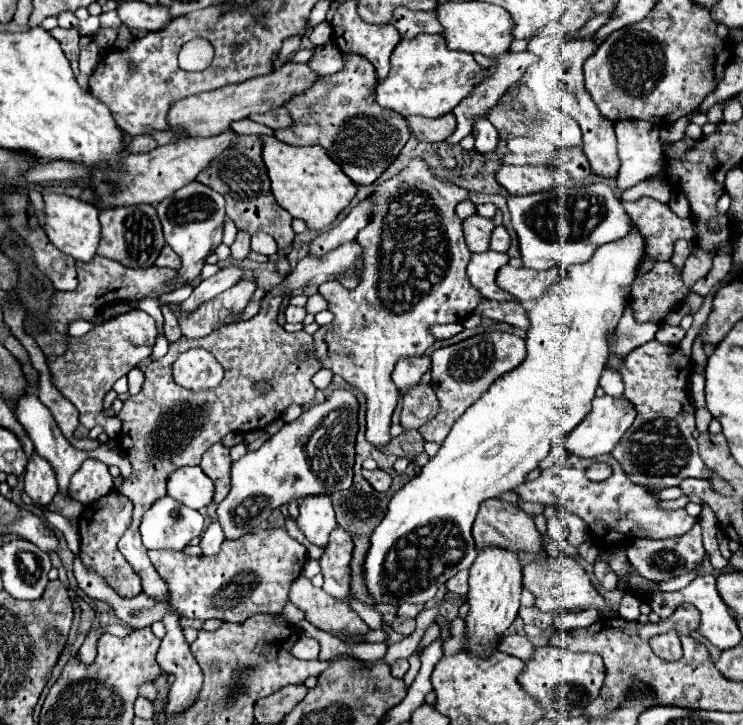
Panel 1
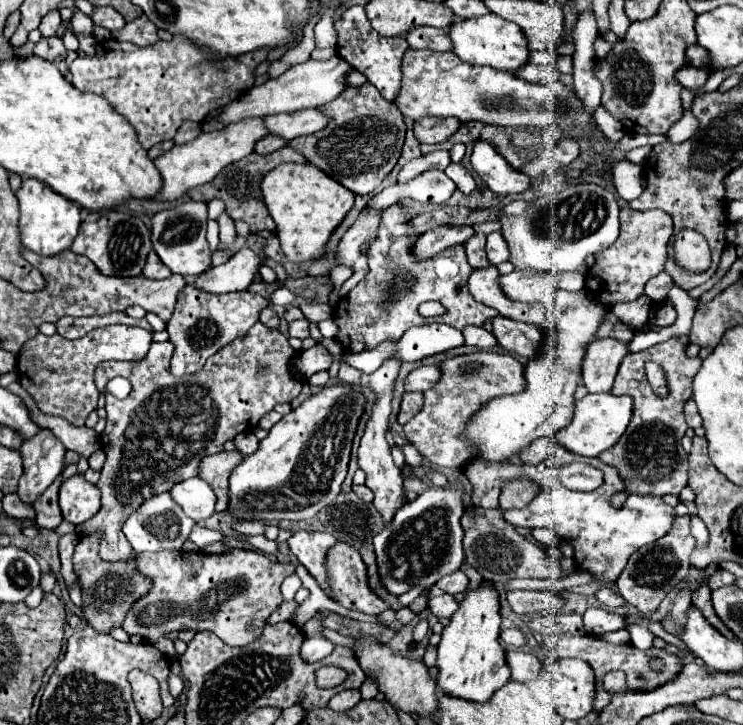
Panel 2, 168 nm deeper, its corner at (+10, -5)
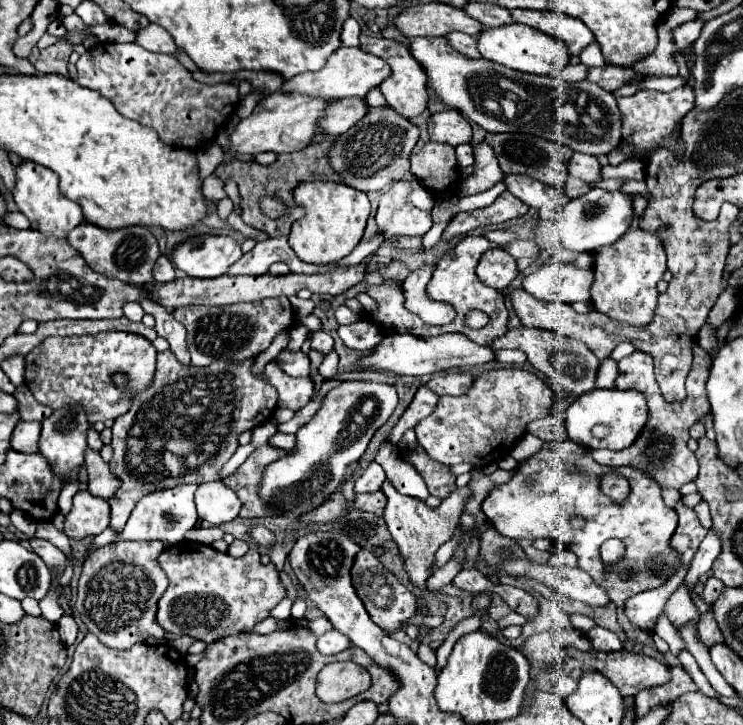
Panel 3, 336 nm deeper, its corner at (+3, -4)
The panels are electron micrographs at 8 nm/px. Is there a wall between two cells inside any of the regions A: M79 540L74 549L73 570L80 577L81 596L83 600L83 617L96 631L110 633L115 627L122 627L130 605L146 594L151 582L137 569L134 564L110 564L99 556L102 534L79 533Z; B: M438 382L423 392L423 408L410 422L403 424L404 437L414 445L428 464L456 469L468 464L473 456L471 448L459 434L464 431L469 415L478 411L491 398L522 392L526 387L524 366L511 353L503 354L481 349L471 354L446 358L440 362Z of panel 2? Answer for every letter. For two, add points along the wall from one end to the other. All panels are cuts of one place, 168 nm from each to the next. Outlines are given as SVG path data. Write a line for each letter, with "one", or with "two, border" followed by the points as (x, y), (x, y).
A: one
B: one

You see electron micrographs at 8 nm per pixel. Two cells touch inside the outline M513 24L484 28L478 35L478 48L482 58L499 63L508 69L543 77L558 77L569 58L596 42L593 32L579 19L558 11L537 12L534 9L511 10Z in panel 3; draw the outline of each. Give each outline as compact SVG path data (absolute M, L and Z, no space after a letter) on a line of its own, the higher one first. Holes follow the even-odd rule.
M534 9L511 10L514 22L537 29L565 42L571 56L581 52L596 42L593 32L579 19L558 11L537 12Z
M517 22L504 27L484 28L484 31L478 35L478 48L482 58L499 63L514 71L537 76L558 77L565 66L570 65L571 54L565 42Z

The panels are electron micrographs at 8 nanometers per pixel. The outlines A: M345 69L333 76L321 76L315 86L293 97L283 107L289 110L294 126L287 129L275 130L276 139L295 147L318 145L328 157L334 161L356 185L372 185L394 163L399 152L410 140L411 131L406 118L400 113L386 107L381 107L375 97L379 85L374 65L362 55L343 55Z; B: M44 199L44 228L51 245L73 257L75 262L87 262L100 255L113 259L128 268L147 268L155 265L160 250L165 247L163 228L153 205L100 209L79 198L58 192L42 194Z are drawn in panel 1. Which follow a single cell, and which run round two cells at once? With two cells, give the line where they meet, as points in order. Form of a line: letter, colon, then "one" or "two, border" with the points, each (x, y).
A: one
B: two, border (100, 209), (98, 211), (100, 232), (99, 241), (95, 249), (96, 254)

